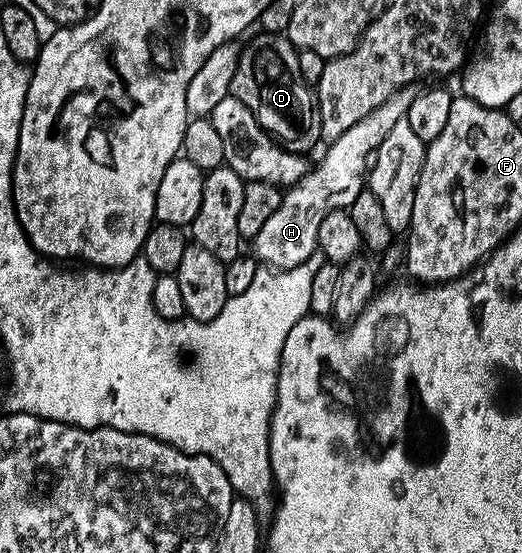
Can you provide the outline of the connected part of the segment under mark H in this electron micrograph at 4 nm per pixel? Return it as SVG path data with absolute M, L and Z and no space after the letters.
M408 87L385 99L385 103L377 107L377 111L365 115L361 123L353 123L353 127L349 127L349 131L345 131L341 139L330 142L319 165L312 164L307 174L284 192L281 207L273 211L272 217L261 226L261 231L257 231L253 238L254 256L264 266L272 269L292 269L305 263L316 253L321 223L333 211L350 210L353 199L361 195L369 177L366 167L369 152L379 148L385 135L389 135L389 130L393 128L393 123L406 118L409 103L413 103L415 95L416 90Z

